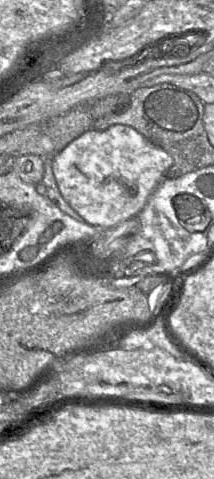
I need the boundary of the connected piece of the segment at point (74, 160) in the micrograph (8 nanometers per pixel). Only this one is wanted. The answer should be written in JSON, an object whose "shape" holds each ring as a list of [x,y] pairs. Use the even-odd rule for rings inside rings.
{"shape":[[[121,124],[104,131],[90,129],[52,157],[63,198],[86,223],[102,229],[137,217],[172,164],[169,153]]]}

